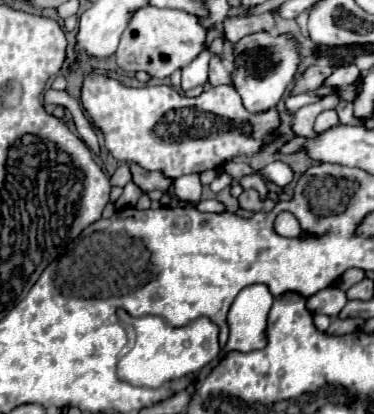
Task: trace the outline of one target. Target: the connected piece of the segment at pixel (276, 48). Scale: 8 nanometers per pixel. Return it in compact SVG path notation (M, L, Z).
M257 32L245 36L239 44L235 44L233 82L247 112L259 114L273 108L285 94L287 86L295 80L297 64L299 64L297 42L289 34L277 36L275 32Z

